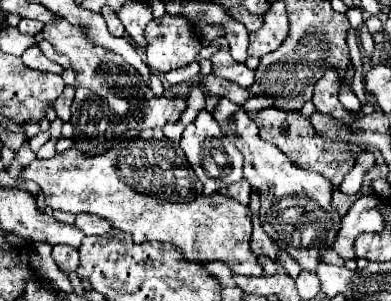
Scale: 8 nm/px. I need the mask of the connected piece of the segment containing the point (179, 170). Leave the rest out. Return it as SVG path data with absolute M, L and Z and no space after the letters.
M145 130L141 136L123 140L123 144L111 148L111 152L105 152L103 156L83 156L77 148L71 148L63 154L55 154L49 160L33 160L27 168L21 170L19 178L35 180L41 186L41 192L45 196L45 204L53 210L63 210L71 214L95 214L99 218L109 220L117 230L131 234L135 244L143 242L173 242L179 246L187 260L195 262L209 262L209 260L221 260L229 264L229 268L235 274L247 274L247 276L261 276L263 268L257 262L257 256L251 252L249 238L251 238L251 212L247 206L241 206L235 200L229 200L227 196L205 196L201 190L201 182L197 180L195 172L187 168L185 154L179 148L179 144L173 144L165 134L155 130Z

